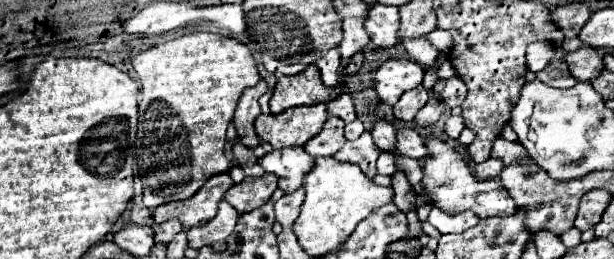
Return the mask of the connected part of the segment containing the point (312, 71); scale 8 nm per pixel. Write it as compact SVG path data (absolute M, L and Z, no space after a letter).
M307 66L303 72L295 76L279 78L269 104L271 104L271 112L279 114L293 106L303 106L303 104L311 106L317 102L329 102L341 92L345 92L343 84L327 88L321 82L319 70L315 66Z

